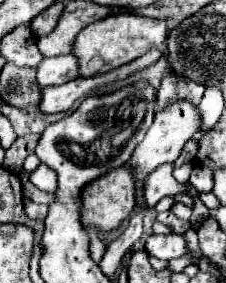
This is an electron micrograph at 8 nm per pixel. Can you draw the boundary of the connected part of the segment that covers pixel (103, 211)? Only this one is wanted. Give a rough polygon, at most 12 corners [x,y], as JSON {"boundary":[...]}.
{"boundary":[[110,170],[80,194],[82,224],[112,232],[136,200],[132,170]]}

